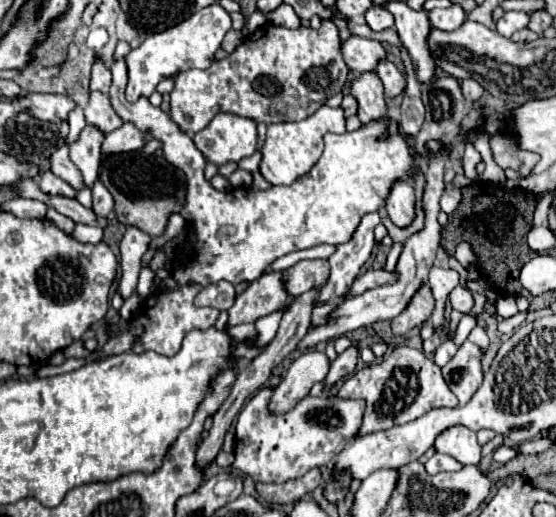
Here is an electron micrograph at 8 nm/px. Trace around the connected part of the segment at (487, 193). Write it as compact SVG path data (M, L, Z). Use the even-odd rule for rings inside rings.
M486 182L470 186L470 192L474 192L470 196L470 206L464 206L462 202L458 212L452 214L450 222L442 230L442 248L448 254L454 254L454 246L460 240L468 240L476 250L478 270L482 270L494 282L498 294L522 296L524 288L518 280L520 270L538 254L526 244L526 234L532 228L532 214L538 198L532 192L514 192L506 186L490 186Z

